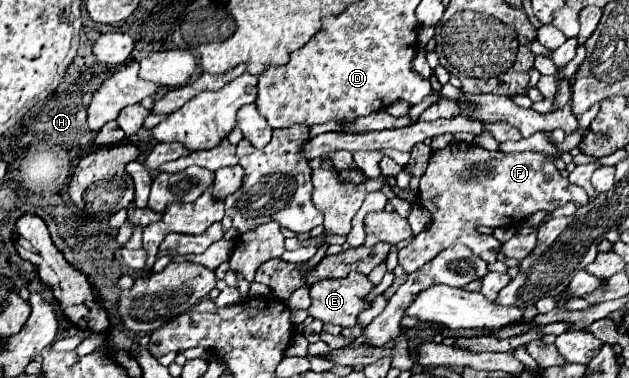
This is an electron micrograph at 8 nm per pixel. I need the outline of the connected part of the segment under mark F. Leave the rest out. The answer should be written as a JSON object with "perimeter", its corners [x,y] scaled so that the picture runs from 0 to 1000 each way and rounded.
{"perimeter":[[[719,378],[709,394],[696,394],[684,415],[684,437],[668,474],[665,537],[684,558],[687,590],[680,606],[658,622],[658,632],[633,664],[633,701],[655,722],[684,685],[690,685],[700,664],[734,643],[754,675],[769,685],[773,696],[785,696],[792,685],[795,638],[785,622],[766,622],[760,595],[795,601],[795,595],[824,595],[836,574],[852,558],[878,563],[903,532],[913,532],[919,548],[935,537],[932,505],[925,495],[909,489],[903,474],[890,463],[881,426],[887,415],[855,399],[833,405],[795,405],[773,399],[760,384],[744,378]]]}

